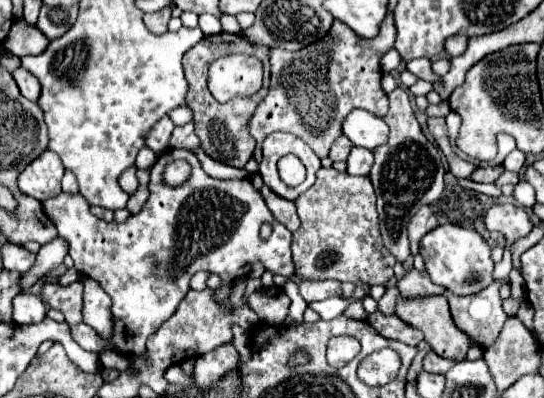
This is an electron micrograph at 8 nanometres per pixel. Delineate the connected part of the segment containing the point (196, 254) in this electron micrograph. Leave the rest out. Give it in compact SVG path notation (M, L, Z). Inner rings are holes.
M170 149L168 153L160 155L156 165L152 167L150 173L150 197L144 203L144 207L140 209L140 213L130 215L124 223L106 223L102 219L98 219L96 215L90 213L90 205L86 203L86 199L82 199L82 193L60 193L54 199L42 203L48 219L56 225L58 235L68 239L70 243L70 257L74 259L74 267L82 273L92 277L94 281L100 283L100 287L110 295L112 299L112 315L114 315L114 333L112 339L108 343L104 343L96 331L92 331L88 325L80 323L72 327L72 339L86 351L94 351L100 353L104 347L124 353L124 355L144 355L144 343L146 337L158 329L178 307L178 303L186 297L188 293L188 281L190 277L204 269L218 274L222 283L220 287L214 291L214 301L220 303L222 307L226 307L226 299L230 297L232 282L238 277L246 277L250 273L250 267L256 261L262 261L262 265L272 271L274 275L284 275L284 277L292 277L294 275L294 261L292 261L292 253L290 253L290 241L292 241L292 233L278 223L270 209L266 207L262 195L252 187L252 183L248 179L234 179L234 181L220 181L220 179L212 179L204 173L200 161L196 159L196 155L188 149ZM172 159L186 159L192 167L190 177L186 183L178 185L178 187L170 187L166 183L162 183L162 171L166 169L168 163L172 163ZM262 223L270 223L272 227L272 235L268 241L262 241L258 231L262 227Z

